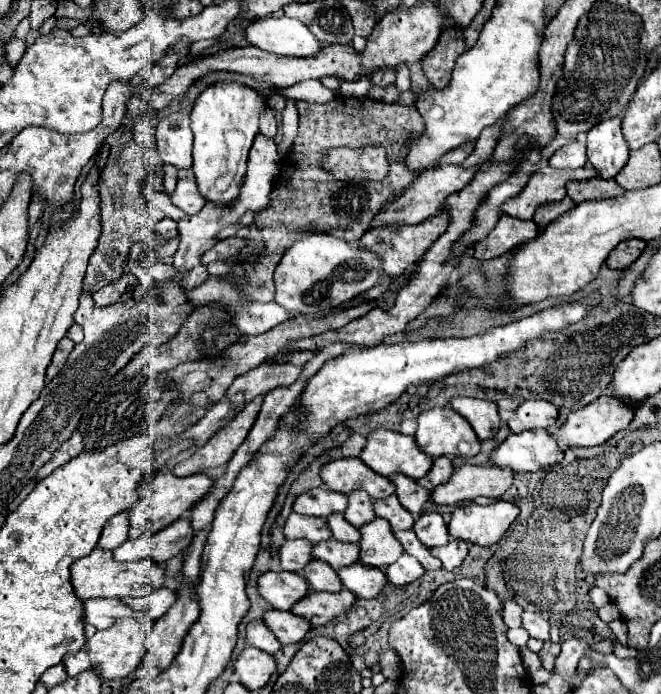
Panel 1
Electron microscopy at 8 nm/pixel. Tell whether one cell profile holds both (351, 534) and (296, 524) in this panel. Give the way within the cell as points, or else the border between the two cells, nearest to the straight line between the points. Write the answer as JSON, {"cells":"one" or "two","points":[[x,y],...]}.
{"cells":"two","points":[[326,518],[327,524],[329,525],[330,531],[332,532],[333,538]]}

